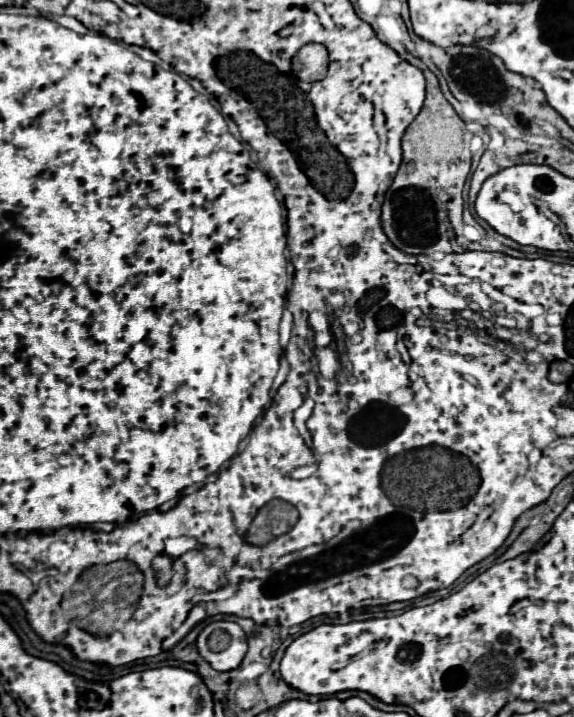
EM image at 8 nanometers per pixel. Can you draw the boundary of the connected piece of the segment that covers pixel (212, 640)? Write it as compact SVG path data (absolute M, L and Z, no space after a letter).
M210 622L196 640L200 656L218 672L230 672L246 656L246 634L236 622Z

